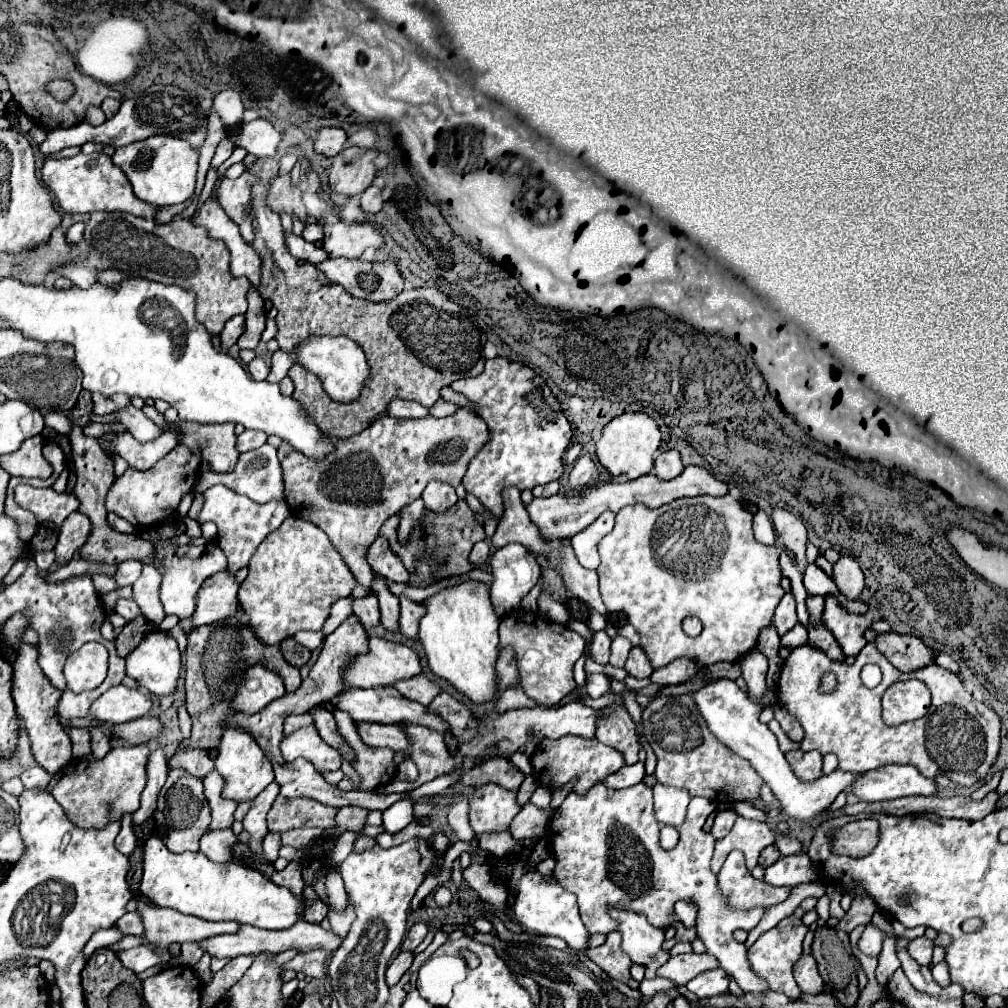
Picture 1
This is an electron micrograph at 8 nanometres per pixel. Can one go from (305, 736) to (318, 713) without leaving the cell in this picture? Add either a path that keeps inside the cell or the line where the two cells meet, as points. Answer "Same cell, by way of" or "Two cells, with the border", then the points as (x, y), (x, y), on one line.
Two cells, with the border (313, 724), (316, 726), (318, 733), (324, 738), (324, 741), (329, 746), (339, 749), (342, 755)

